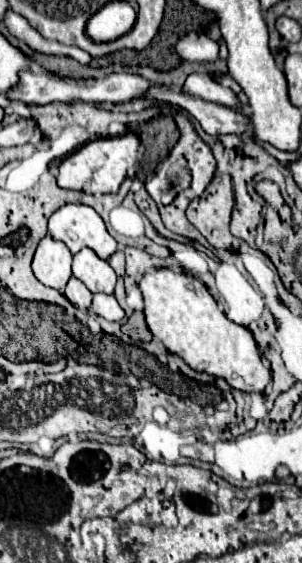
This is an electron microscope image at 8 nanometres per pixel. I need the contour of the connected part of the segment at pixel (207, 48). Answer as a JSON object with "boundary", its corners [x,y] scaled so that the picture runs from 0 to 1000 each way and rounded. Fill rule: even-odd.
{"boundary":[[[623,59],[583,76],[583,94],[616,108],[709,112],[722,105],[722,76],[675,59]]]}

